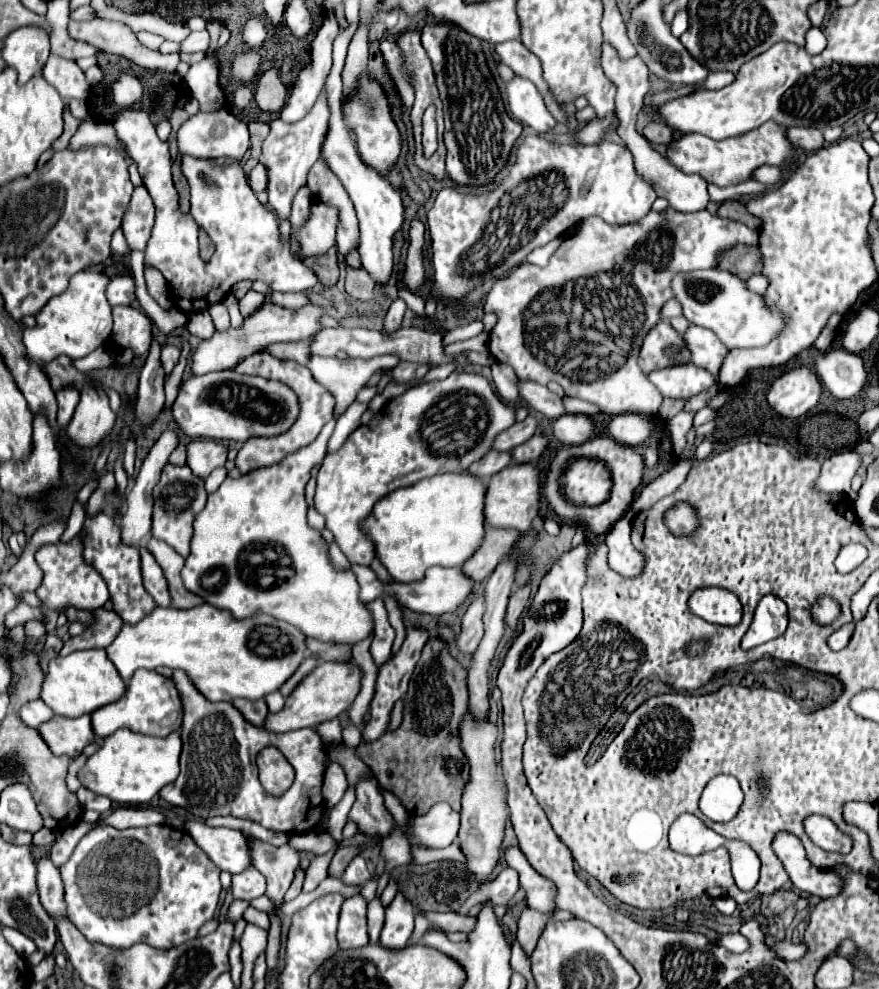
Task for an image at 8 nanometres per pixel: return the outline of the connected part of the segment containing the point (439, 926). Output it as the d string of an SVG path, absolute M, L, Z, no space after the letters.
M450 912L450 914L428 914L428 920L430 920L430 928L436 928L436 930L442 930L442 932L464 932L464 934L470 934L474 930L474 924L476 924L476 916L462 916L462 914L456 914L456 912Z

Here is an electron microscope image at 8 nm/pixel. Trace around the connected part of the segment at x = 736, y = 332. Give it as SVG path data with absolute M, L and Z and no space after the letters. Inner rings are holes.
M716 268L676 274L672 278L672 294L674 300L682 304L682 314L690 324L712 330L728 348L764 346L784 324L776 312L768 312L768 308L764 308L760 294L746 290L744 280Z

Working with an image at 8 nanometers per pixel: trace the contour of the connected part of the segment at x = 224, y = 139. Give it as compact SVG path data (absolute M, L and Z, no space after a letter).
M220 110L220 112L212 112L212 114L196 114L192 118L188 118L176 132L176 142L178 142L178 150L180 154L190 154L190 156L208 156L208 158L216 158L216 156L230 156L230 158L242 158L244 152L248 150L250 142L248 142L248 126L244 124L244 120L236 118L232 112L228 110Z

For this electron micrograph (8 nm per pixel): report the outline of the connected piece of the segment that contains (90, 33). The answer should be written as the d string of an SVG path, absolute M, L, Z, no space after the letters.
M90 20L90 22L68 22L68 34L74 40L84 40L104 52L124 56L144 68L156 68L164 72L176 72L180 55L178 52L160 54L144 48L134 32L120 24L108 20Z

